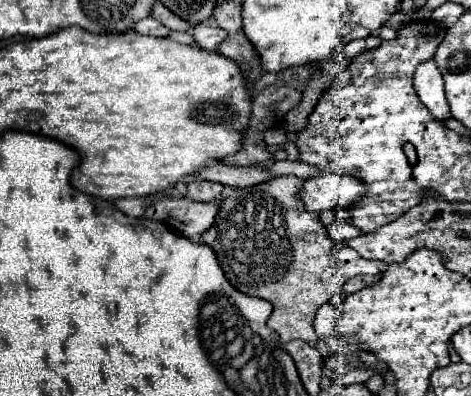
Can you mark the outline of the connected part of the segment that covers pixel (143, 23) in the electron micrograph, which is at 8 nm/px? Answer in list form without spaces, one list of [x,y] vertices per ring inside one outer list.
[[[152,16],[134,22],[132,30],[136,30],[138,34],[148,34],[148,36],[168,36],[168,32],[170,32],[166,26],[158,24],[158,20],[154,20]]]

